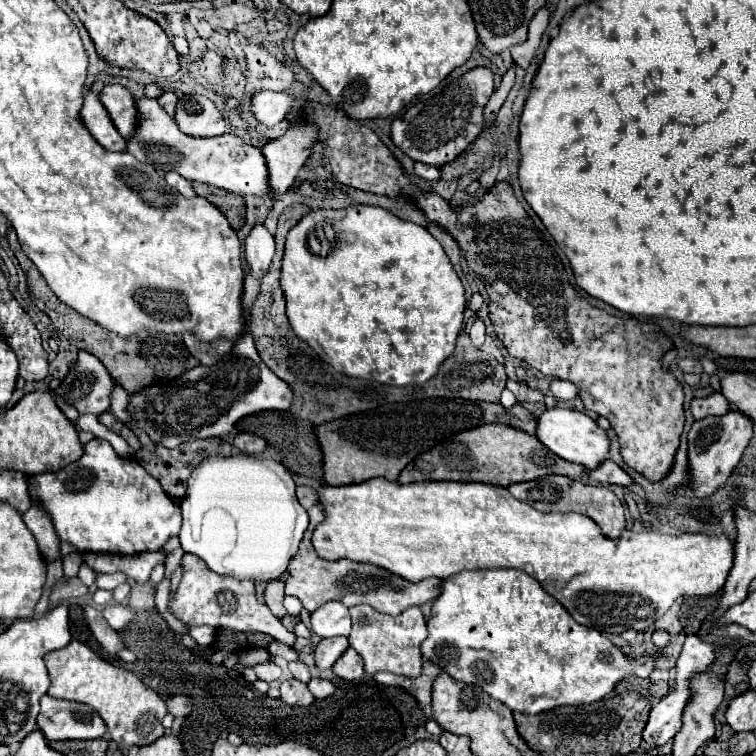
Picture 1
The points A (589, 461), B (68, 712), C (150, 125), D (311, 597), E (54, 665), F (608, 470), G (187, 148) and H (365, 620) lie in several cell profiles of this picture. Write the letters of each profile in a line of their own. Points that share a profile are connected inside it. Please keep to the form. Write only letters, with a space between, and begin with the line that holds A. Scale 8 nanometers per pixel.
A
B
C G
D
E
F
H

